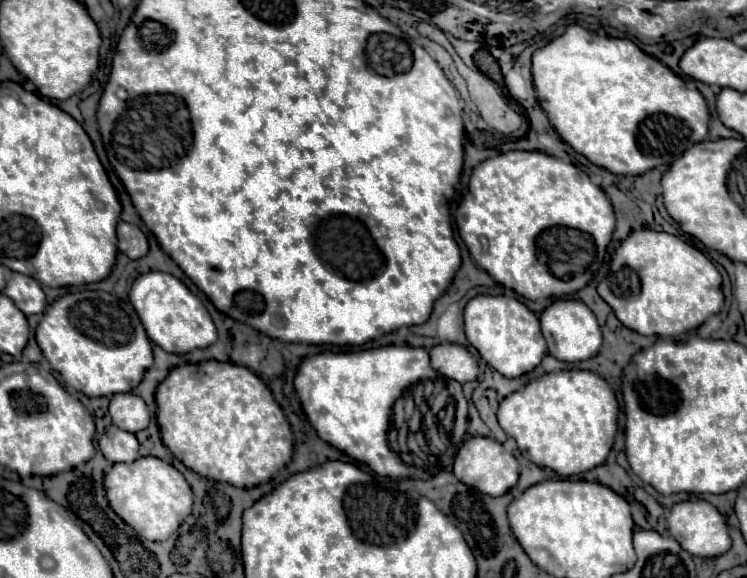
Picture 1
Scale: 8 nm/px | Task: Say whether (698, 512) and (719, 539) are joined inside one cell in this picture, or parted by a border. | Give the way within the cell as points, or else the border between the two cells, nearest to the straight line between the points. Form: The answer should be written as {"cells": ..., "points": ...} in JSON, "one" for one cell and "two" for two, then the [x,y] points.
{"cells":"one","points":[[715,539]]}

